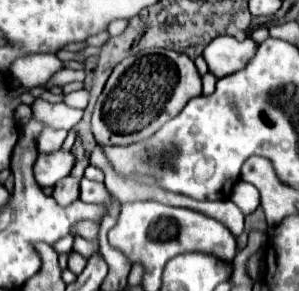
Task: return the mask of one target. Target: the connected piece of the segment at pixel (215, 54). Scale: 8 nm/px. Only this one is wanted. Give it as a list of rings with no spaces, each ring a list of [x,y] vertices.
[[[216,36],[206,48],[204,48],[204,60],[210,68],[210,72],[216,78],[224,78],[232,72],[238,72],[248,64],[248,60],[256,52],[256,42],[246,38],[246,40],[236,40],[234,36]]]

